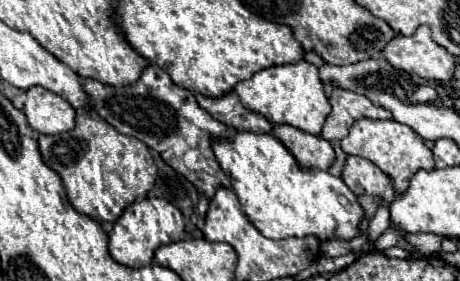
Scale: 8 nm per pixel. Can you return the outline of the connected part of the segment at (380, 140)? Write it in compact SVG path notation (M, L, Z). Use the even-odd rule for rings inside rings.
M356 120L350 128L350 134L340 140L340 148L348 154L356 154L360 158L370 160L376 164L390 180L394 186L394 194L400 196L408 190L410 178L418 170L432 170L434 160L430 148L424 146L422 138L410 128L394 120Z

